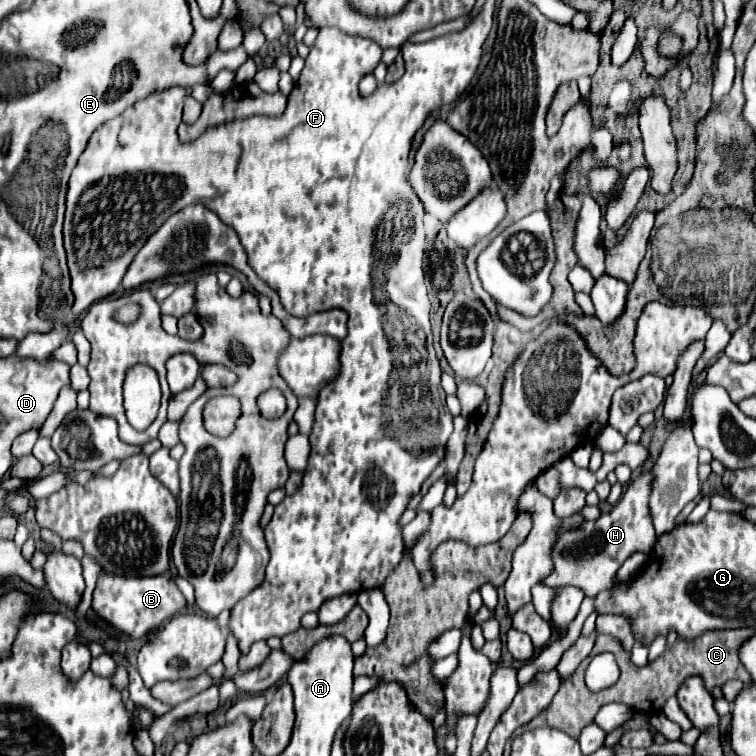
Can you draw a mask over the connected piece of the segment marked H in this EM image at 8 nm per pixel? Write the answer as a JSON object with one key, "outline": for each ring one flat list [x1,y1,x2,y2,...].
{"outline":[[649,472,635,478,627,486,623,498,615,504,615,508,601,514,599,520,583,522,577,528,559,530,557,540,551,546,553,572,547,578,543,578,543,584,551,588,577,586,579,590,583,590,585,596,593,596,613,586,617,568,633,552,643,552,645,556,649,556,653,552,653,542,657,542,651,516,649,516,649,506,647,506,651,480,653,476]]}

